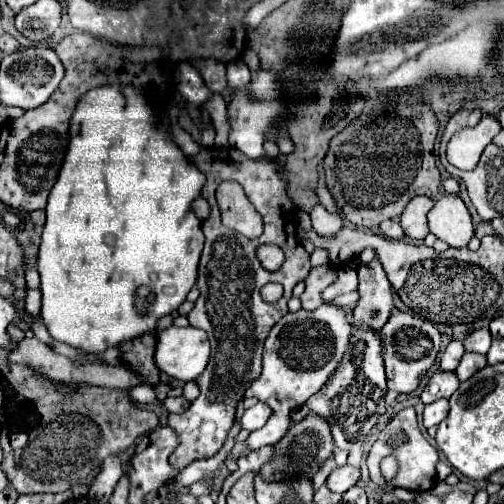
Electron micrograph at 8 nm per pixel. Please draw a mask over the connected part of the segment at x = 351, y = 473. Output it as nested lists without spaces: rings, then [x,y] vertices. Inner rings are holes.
[[[344,465],[344,467],[338,467],[334,469],[330,475],[328,475],[328,489],[334,491],[334,493],[346,493],[352,485],[356,485],[360,481],[360,471],[352,465]]]

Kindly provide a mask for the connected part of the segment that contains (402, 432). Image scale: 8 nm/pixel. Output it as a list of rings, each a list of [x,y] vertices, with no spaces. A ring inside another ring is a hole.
[[[412,407],[402,409],[380,433],[378,439],[368,455],[368,469],[370,469],[370,479],[378,485],[378,487],[386,487],[386,485],[394,485],[394,487],[404,487],[410,491],[430,491],[436,483],[436,461],[438,461],[438,451],[426,441],[426,437],[422,435],[418,421],[416,421],[416,411]],[[388,455],[394,455],[400,463],[400,469],[396,473],[396,477],[390,483],[384,483],[384,477],[380,473],[380,461]]]

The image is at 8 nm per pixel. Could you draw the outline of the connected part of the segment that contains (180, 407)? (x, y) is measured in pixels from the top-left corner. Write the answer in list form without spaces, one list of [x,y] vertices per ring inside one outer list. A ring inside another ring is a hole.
[[[168,397],[164,401],[164,407],[170,411],[170,413],[182,413],[190,403],[184,399],[184,397]]]

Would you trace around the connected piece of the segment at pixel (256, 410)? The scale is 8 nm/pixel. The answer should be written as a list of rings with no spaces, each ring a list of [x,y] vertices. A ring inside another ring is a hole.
[[[258,401],[254,407],[250,407],[250,409],[244,411],[244,415],[240,419],[240,425],[246,431],[256,431],[256,429],[260,429],[260,427],[266,425],[266,421],[270,419],[270,415],[272,415],[272,409],[266,403]]]

